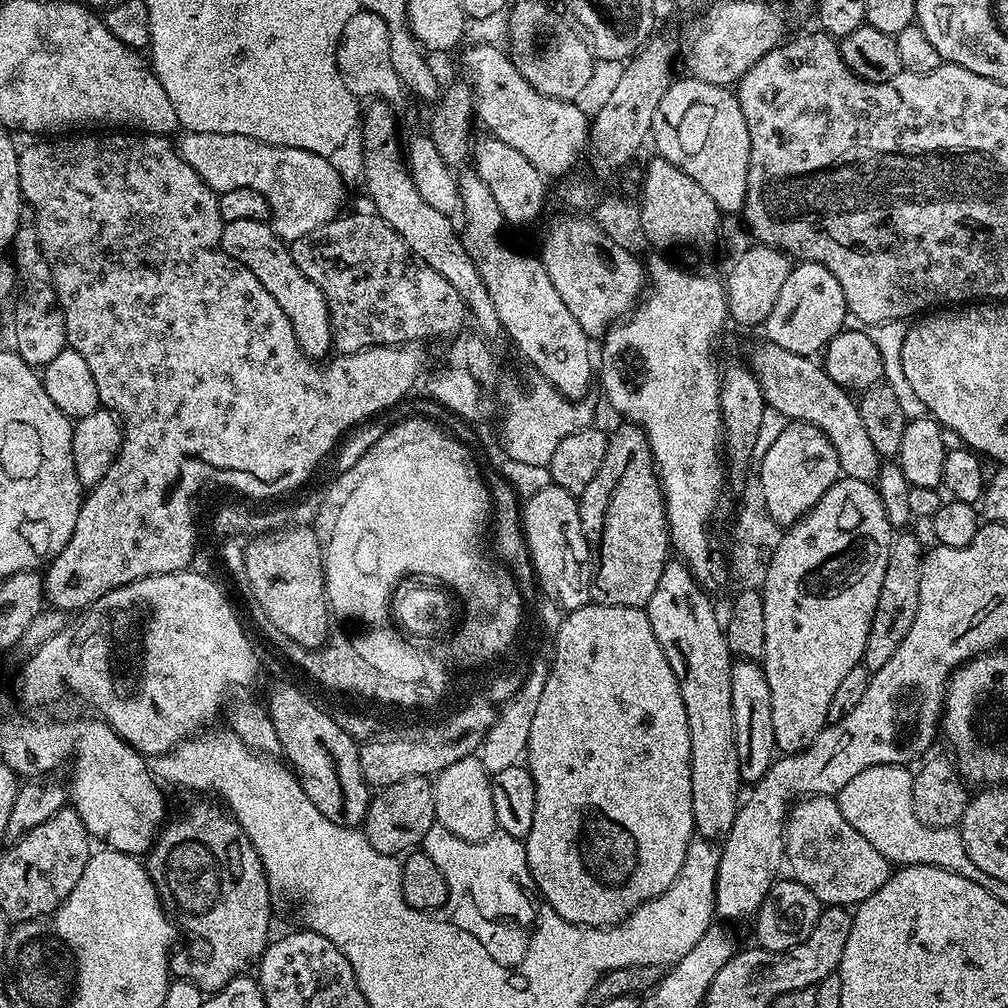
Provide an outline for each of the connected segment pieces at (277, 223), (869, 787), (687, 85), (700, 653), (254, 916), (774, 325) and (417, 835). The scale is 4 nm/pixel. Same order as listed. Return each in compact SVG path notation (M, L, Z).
M188 132L179 141L183 159L219 194L226 190L258 190L266 198L272 229L280 240L291 244L318 226L336 219L346 198L346 186L331 159L298 150L297 147L274 146L238 134Z
M879 764L864 768L854 782L840 791L838 803L846 822L896 866L929 864L965 873L970 866L963 840L956 828L927 828L914 814L913 773L902 764Z
M693 76L675 79L654 112L651 143L661 159L678 166L715 200L721 213L739 213L748 189L750 134L735 93Z
M676 558L669 559L668 565L662 570L662 578L658 578L658 586L654 586L654 594L650 594L646 611L650 627L654 630L654 638L658 638L658 646L662 646L666 662L670 662L674 678L678 678L678 690L686 706L692 743L692 809L696 832L704 838L723 838L727 836L736 817L736 810L742 803L742 781L734 746L734 710L730 706L730 670L734 657L728 648L728 639L724 637L721 617L720 620L716 617L716 608L711 598L704 593L704 588L705 585L693 576L687 564Z
M196 798L181 816L170 820L161 827L156 843L146 853L148 877L154 882L160 903L170 913L179 931L197 940L196 948L177 947L171 953L170 972L173 977L198 986L205 994L215 994L235 976L245 975L248 967L251 964L253 967L268 947L274 897L268 889L268 876L262 858L258 858L258 850L254 850L254 842L246 838L242 826L238 826L235 818L215 799Z
M805 260L790 270L778 302L774 302L774 310L764 319L762 331L768 335L765 337L769 344L777 344L794 354L815 357L842 331L844 319L849 316L846 294L842 294L838 278L834 278L826 266Z
M411 776L402 778L402 782L394 782L388 788L379 789L368 801L368 813L362 825L368 844L385 858L399 857L419 849L426 838L426 830L437 823L433 785L429 777Z

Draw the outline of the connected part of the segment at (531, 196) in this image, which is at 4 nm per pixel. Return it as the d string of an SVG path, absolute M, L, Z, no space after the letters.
M484 134L481 140L475 141L470 160L474 165L474 171L482 178L482 182L486 182L494 202L498 202L498 210L502 210L504 219L509 225L532 224L543 214L544 203L548 200L548 188L544 185L546 177L544 173L536 169L534 162L528 161L523 154L518 154L518 150L514 150L514 146L506 146L506 142L502 142L496 136Z

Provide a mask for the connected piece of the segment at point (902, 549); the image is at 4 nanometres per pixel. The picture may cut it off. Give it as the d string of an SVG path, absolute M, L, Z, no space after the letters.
M910 530L901 531L892 539L886 575L882 580L882 589L875 607L874 618L871 620L871 630L867 635L862 661L870 672L881 669L894 656L917 617L918 582L921 576L924 549L922 550L919 540L911 532Z

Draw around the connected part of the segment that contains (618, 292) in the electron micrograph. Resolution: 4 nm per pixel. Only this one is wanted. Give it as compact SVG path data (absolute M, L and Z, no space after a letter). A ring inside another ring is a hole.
M584 214L568 215L572 216L558 217L545 230L538 259L546 274L550 274L550 282L554 282L554 290L558 290L562 302L566 302L566 310L570 310L578 326L589 338L600 338L613 324L623 320L640 303L646 292L646 268L637 253L618 246L618 243L603 231L595 219L587 220Z

